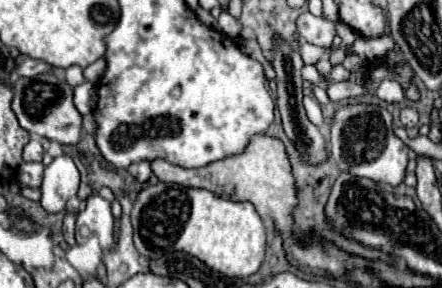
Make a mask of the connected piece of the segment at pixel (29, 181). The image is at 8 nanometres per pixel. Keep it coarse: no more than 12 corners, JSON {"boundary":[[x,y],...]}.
{"boundary":[[21,163],[17,177],[23,185],[41,187],[43,163]]}

